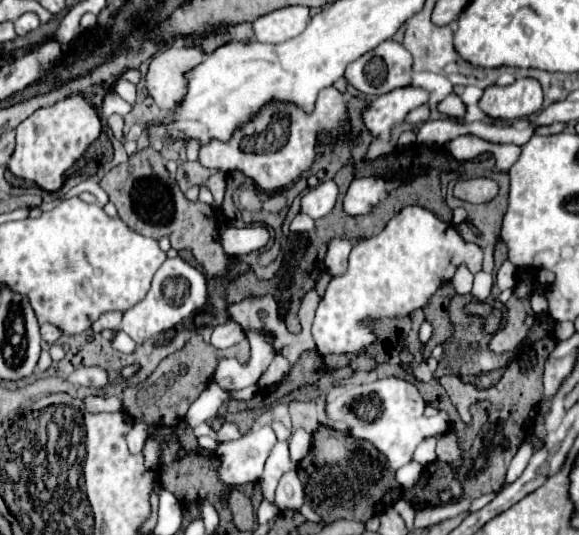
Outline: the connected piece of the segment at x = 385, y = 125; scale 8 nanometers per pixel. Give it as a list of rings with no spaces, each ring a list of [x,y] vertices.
[[[407,85],[405,89],[393,89],[393,93],[385,93],[377,99],[371,99],[369,109],[363,113],[365,127],[377,137],[377,141],[371,143],[367,151],[367,159],[381,157],[393,149],[389,143],[389,131],[393,125],[399,125],[405,115],[427,103],[429,101],[429,91],[417,85]]]

